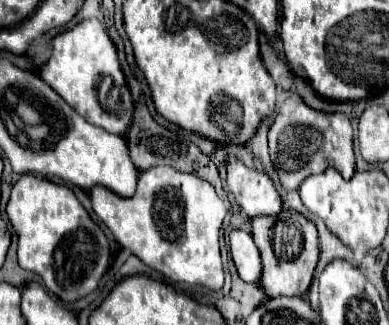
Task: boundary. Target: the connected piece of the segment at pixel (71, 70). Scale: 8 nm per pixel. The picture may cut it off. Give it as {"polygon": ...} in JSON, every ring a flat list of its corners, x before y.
{"polygon":[[95,19,81,21,73,29,53,37,51,45,51,57,39,69,41,79,55,93,59,93,87,123,101,127,107,133,125,135,133,121,133,99,117,59,117,49,103,25]]}

